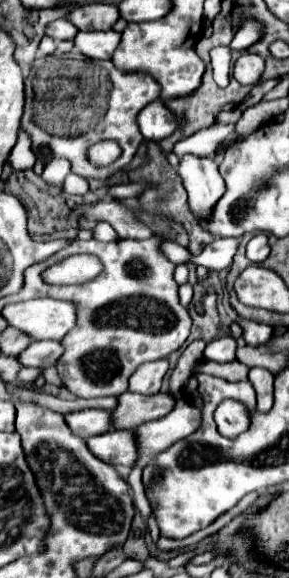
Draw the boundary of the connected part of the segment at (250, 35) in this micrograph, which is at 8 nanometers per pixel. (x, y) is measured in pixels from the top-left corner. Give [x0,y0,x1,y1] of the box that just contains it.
[231,19,261,51]

